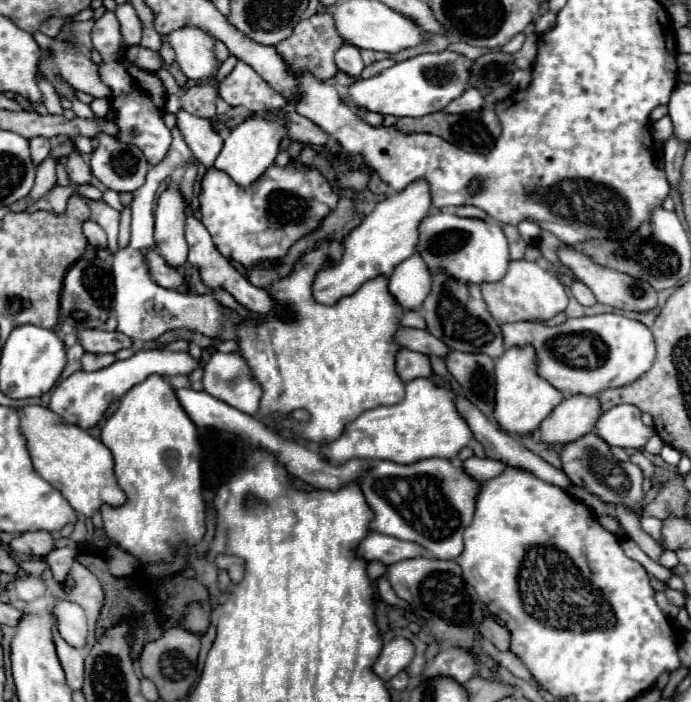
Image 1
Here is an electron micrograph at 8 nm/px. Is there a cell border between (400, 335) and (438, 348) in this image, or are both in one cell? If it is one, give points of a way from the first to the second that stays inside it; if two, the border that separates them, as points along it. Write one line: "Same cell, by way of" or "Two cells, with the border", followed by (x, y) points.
Same cell, by way of (420, 336)

